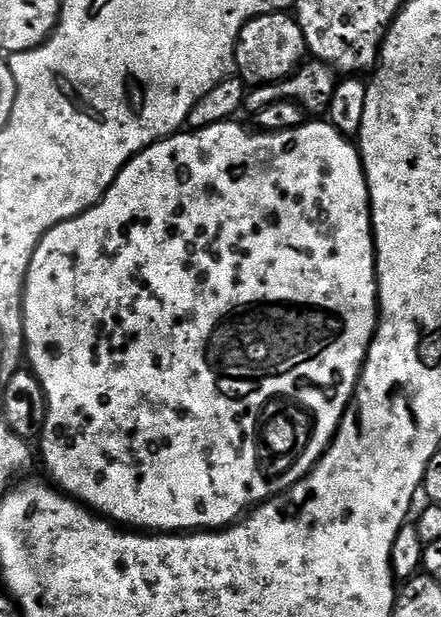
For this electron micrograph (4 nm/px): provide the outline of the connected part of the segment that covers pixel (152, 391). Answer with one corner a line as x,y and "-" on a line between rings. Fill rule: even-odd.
316,118
305,122
294,130
281,132
262,132
251,127
243,128
235,119
227,120
214,126
181,130
174,136
168,136
139,152
134,159
126,162
126,166
114,178
110,190
92,208
82,214
54,226
38,242
34,254
30,258
30,270
24,283
24,350
27,367
42,382
42,390
46,394
46,422
44,431
38,437
38,456
44,459
44,468
48,471
47,479
59,488
65,496
79,500
86,508
92,509
97,516
109,522
115,522
128,530
139,530
145,534
183,534
201,530
219,530
237,523
257,504
273,500
275,496
283,496
289,488
299,480
306,478
310,470
322,458
322,454
330,446
336,436
338,426
352,401
352,395
360,381
372,339
376,333
376,323
380,321
380,299
376,285
376,243
372,233
372,207
364,167
360,161
360,149
349,137
343,136
337,128
323,119

